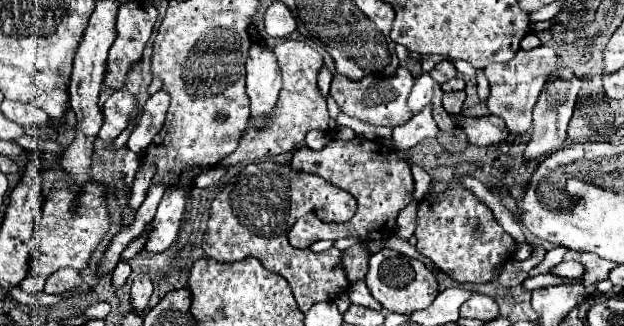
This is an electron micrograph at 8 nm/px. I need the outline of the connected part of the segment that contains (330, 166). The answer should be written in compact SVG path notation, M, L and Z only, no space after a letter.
M355 137L353 141L329 141L321 151L299 147L293 151L289 167L295 171L307 171L331 181L331 185L349 191L357 199L357 213L347 223L326 223L309 213L291 227L289 241L293 247L309 247L319 239L361 239L361 241L385 241L395 235L395 219L403 207L411 203L413 177L409 163L397 155L397 151L369 139Z

